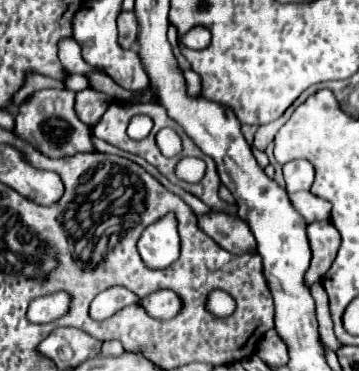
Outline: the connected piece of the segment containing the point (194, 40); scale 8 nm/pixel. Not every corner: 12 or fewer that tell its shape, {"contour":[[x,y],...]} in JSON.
{"contour":[[194,27],[178,41],[190,49],[206,49],[210,31]]}

